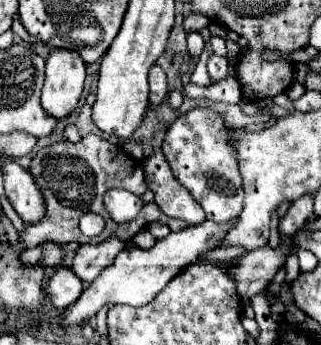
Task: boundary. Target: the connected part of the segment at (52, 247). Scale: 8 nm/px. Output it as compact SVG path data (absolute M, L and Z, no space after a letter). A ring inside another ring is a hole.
M43 242L39 246L41 246L43 254L41 254L41 260L37 266L43 266L43 268L57 268L61 264L63 256L67 254L63 244L57 244L57 242Z

